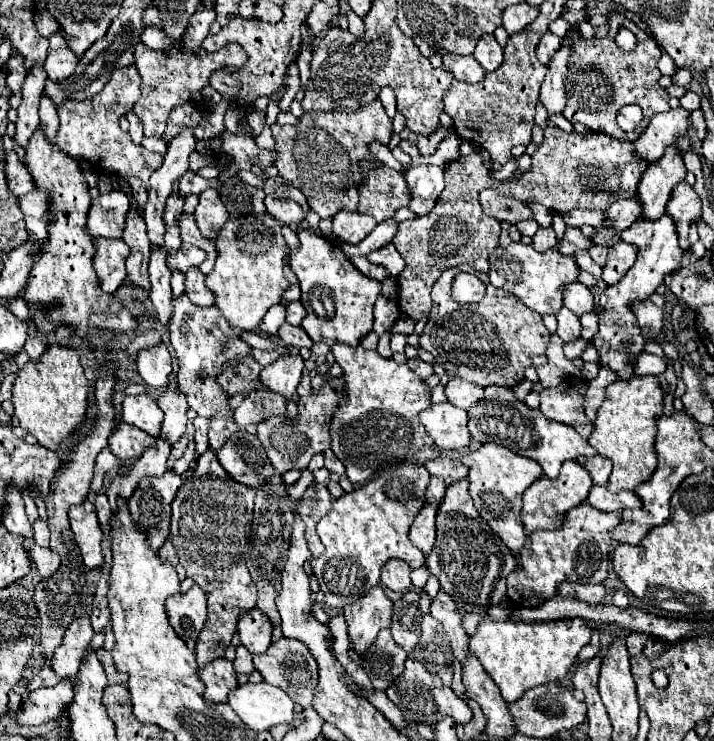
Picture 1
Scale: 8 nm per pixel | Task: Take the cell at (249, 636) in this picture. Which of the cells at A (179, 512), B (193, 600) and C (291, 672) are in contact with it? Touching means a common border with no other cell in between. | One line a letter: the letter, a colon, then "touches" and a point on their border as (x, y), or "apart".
A: touches (242, 615)
B: apart
C: touches (264, 652)

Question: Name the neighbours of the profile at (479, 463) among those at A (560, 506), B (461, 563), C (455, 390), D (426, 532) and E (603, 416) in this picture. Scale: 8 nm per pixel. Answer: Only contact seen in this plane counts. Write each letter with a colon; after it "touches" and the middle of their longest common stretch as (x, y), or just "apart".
A: touches (521, 504)
B: touches (488, 523)
C: apart
D: apart
E: apart

